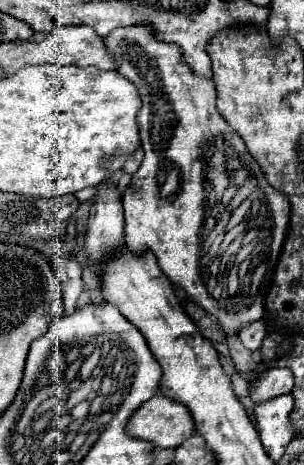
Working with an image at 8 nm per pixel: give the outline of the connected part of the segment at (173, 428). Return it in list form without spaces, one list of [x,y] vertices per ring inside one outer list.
[[[159,394],[131,416],[129,434],[159,448],[177,448],[195,434],[195,422],[185,404]]]

